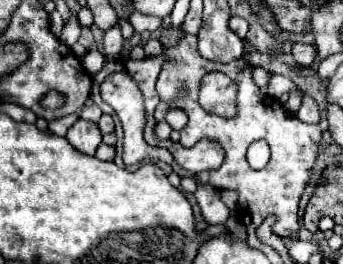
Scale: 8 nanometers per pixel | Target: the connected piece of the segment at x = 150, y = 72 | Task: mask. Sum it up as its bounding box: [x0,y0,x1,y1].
[123,56,163,146]

